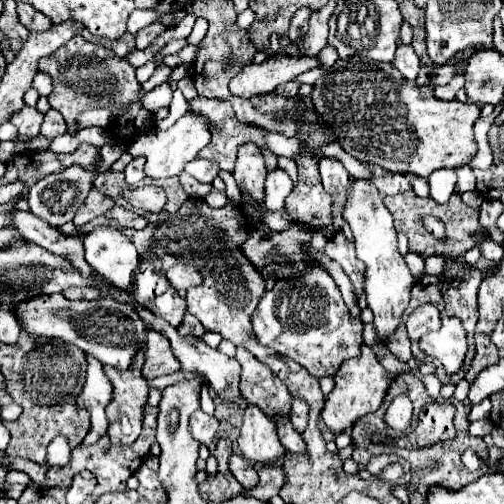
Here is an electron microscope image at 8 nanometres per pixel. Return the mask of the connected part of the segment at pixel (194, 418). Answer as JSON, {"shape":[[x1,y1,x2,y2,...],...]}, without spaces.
{"shape":[[196,409,190,415,190,431,194,433,194,439,198,439,204,445,210,445,218,431,218,419,206,415,202,409]]}

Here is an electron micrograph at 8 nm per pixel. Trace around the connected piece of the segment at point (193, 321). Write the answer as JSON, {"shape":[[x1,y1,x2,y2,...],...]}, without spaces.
{"shape":[[186,313,182,325,178,325,178,333,186,333,186,335,192,333,192,335,196,335,196,337,202,337,202,335,206,333,206,329,202,329,202,323,200,323,194,315]]}

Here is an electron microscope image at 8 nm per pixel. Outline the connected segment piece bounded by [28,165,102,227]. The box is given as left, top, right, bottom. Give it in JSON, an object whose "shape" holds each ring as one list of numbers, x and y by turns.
{"shape":[[72,165,60,173,42,177,36,185,30,187,30,193,28,193,30,213,48,221,52,227,62,227,66,221,74,219,76,211,80,209,82,201,86,199,86,193,92,189,92,183,100,173,102,173,102,169,98,169,98,173,86,173,86,169,82,169,80,165]]}

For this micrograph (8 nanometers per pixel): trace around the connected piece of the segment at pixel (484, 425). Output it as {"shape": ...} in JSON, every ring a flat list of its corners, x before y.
{"shape":[[480,419,480,421,472,421,470,423,470,435,476,435,476,437,486,437,490,435,494,423,490,419]]}

